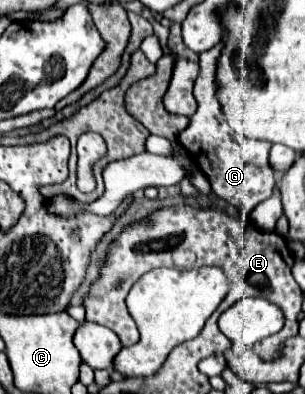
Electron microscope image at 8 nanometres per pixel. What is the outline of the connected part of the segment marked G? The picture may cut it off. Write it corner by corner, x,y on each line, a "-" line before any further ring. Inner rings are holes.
223,41
209,49
207,53
199,55
201,71
195,81
195,99
199,103
197,113
191,117
191,123
185,131
179,133
177,143
189,153
191,161
197,169
209,179
211,189
217,197
239,209
239,217
247,223
251,211
265,199
273,195
275,189
275,173
269,165
269,149
271,143
261,139
247,139
237,135
223,113
223,105
217,99
217,59
223,49

